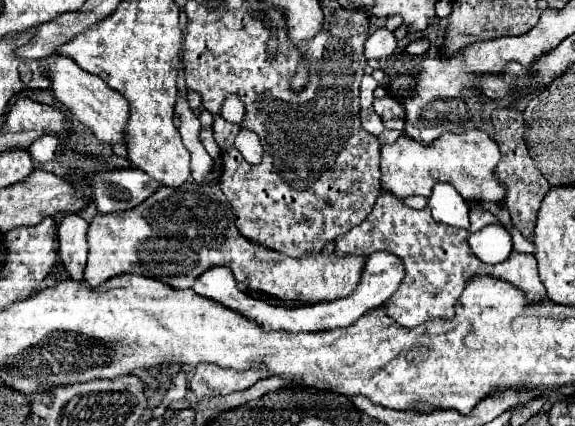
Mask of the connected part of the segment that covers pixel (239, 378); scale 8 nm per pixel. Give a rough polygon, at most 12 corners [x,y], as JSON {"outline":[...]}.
{"outline":[[200,364],[190,382],[196,400],[228,396],[268,378],[264,368],[236,372]]}

